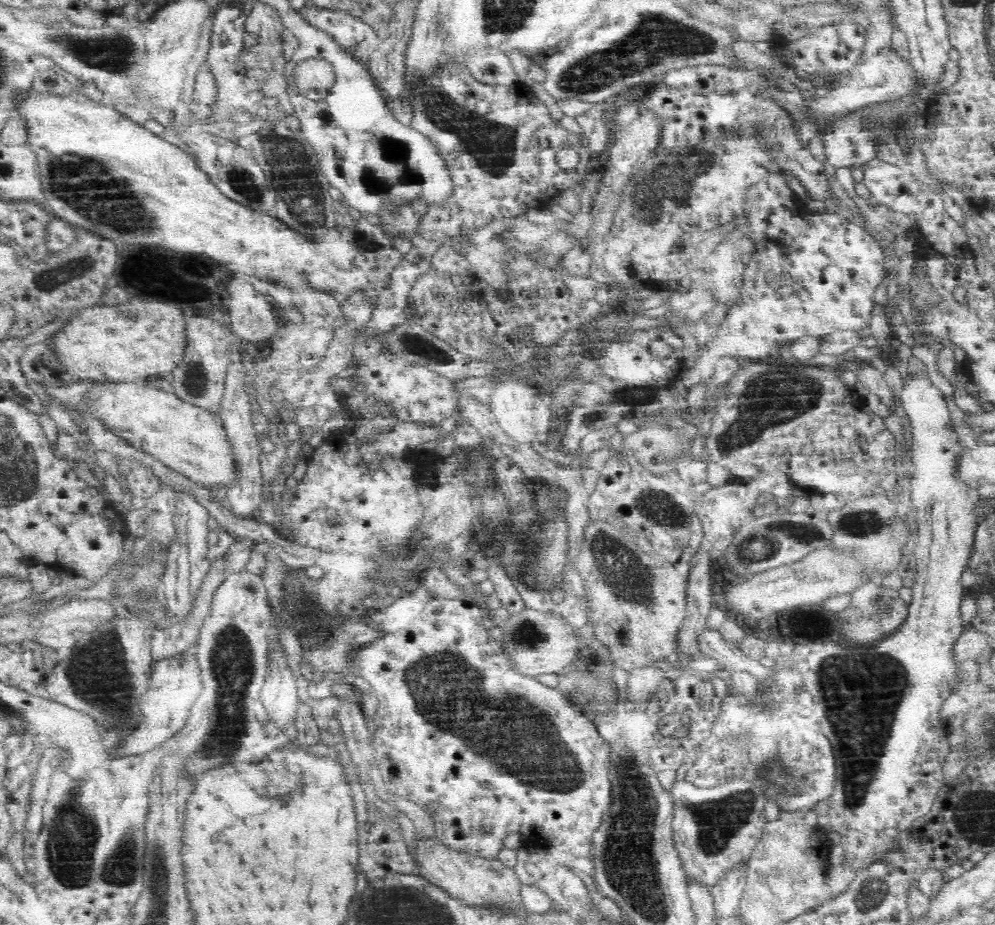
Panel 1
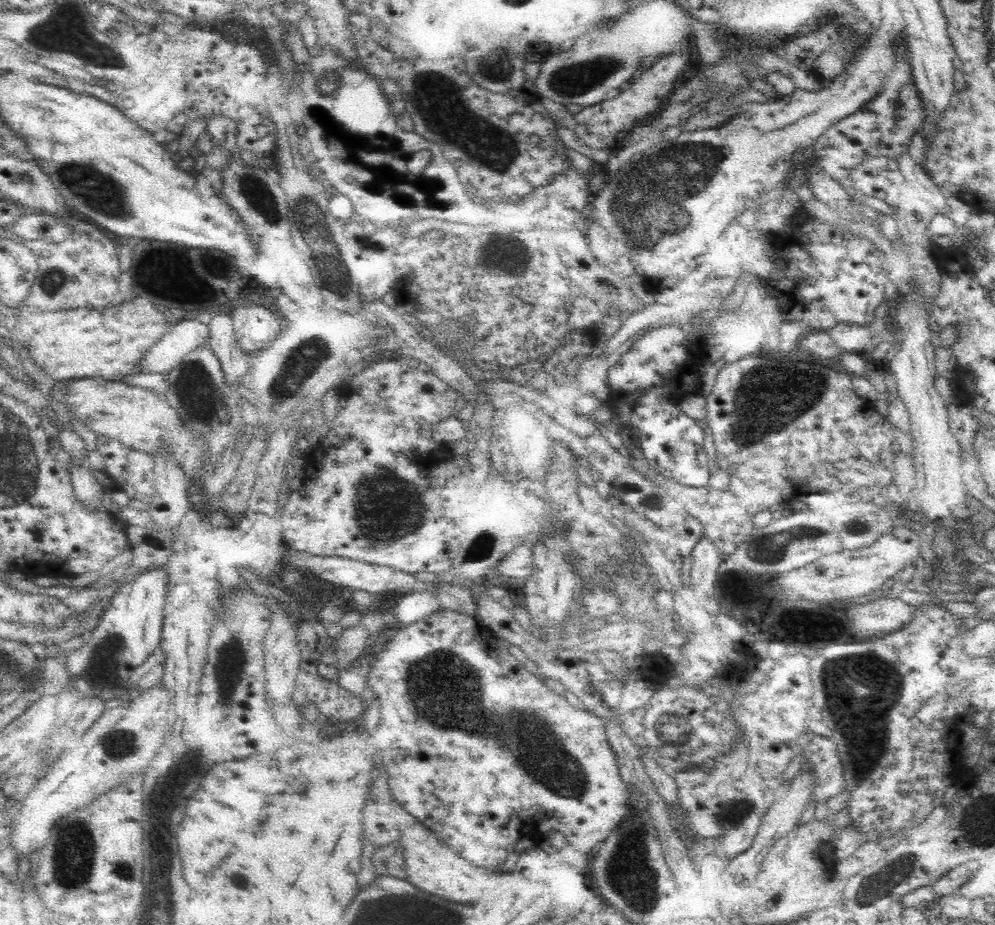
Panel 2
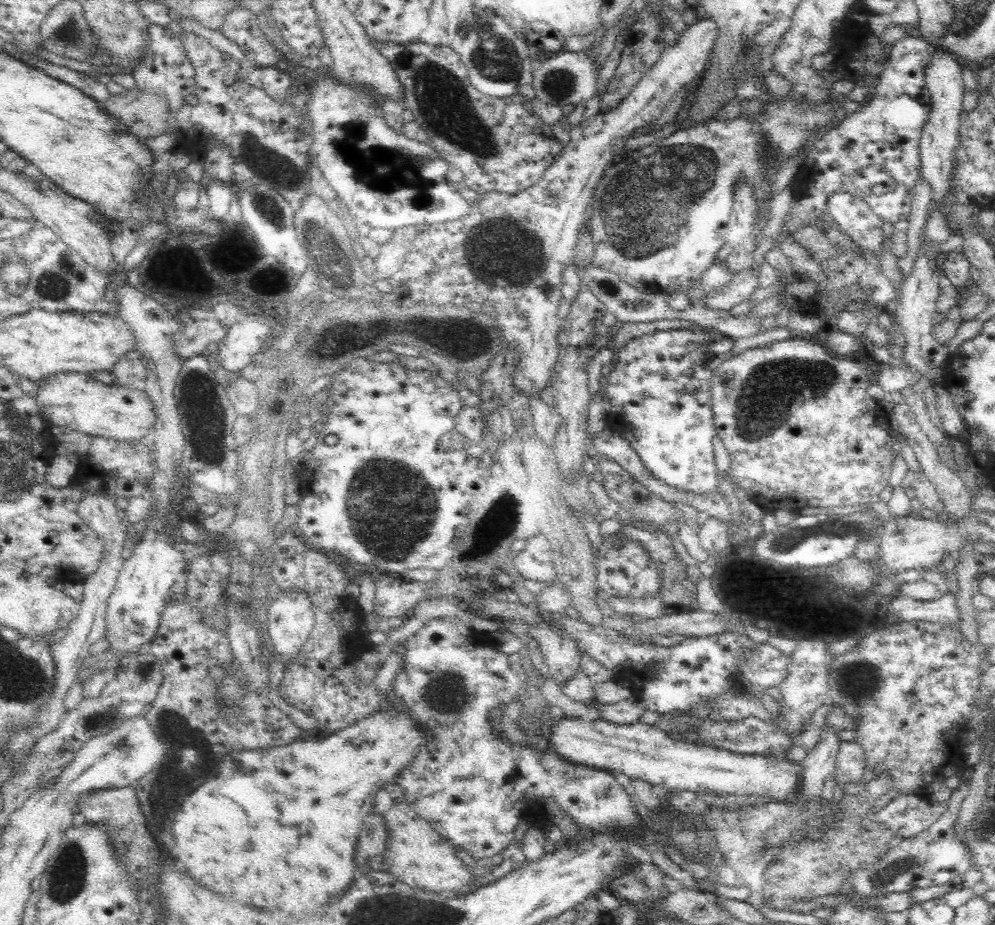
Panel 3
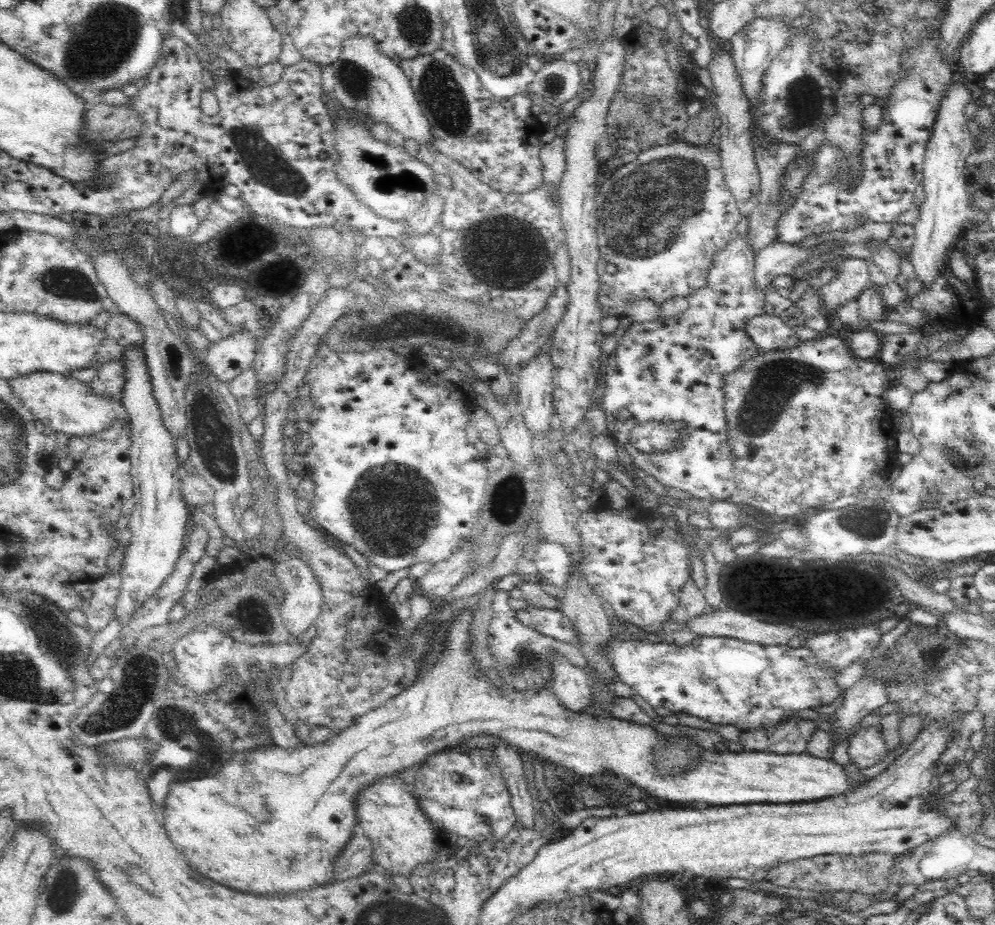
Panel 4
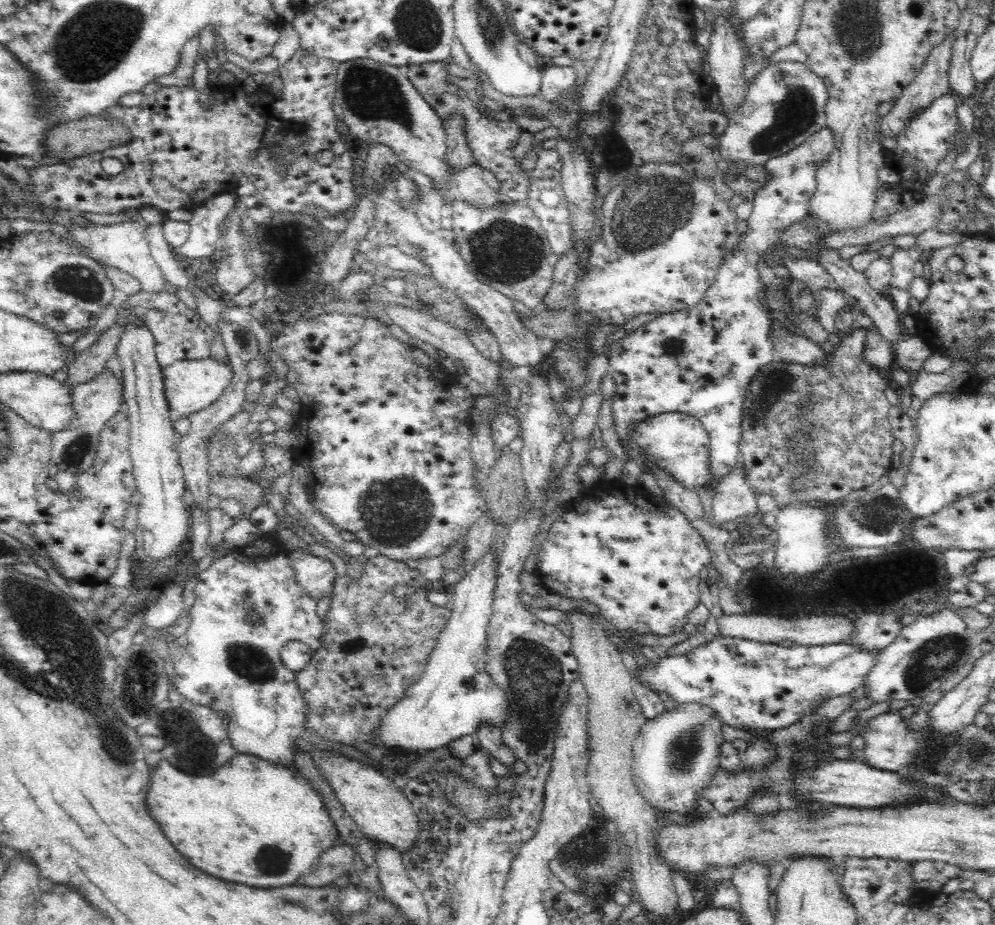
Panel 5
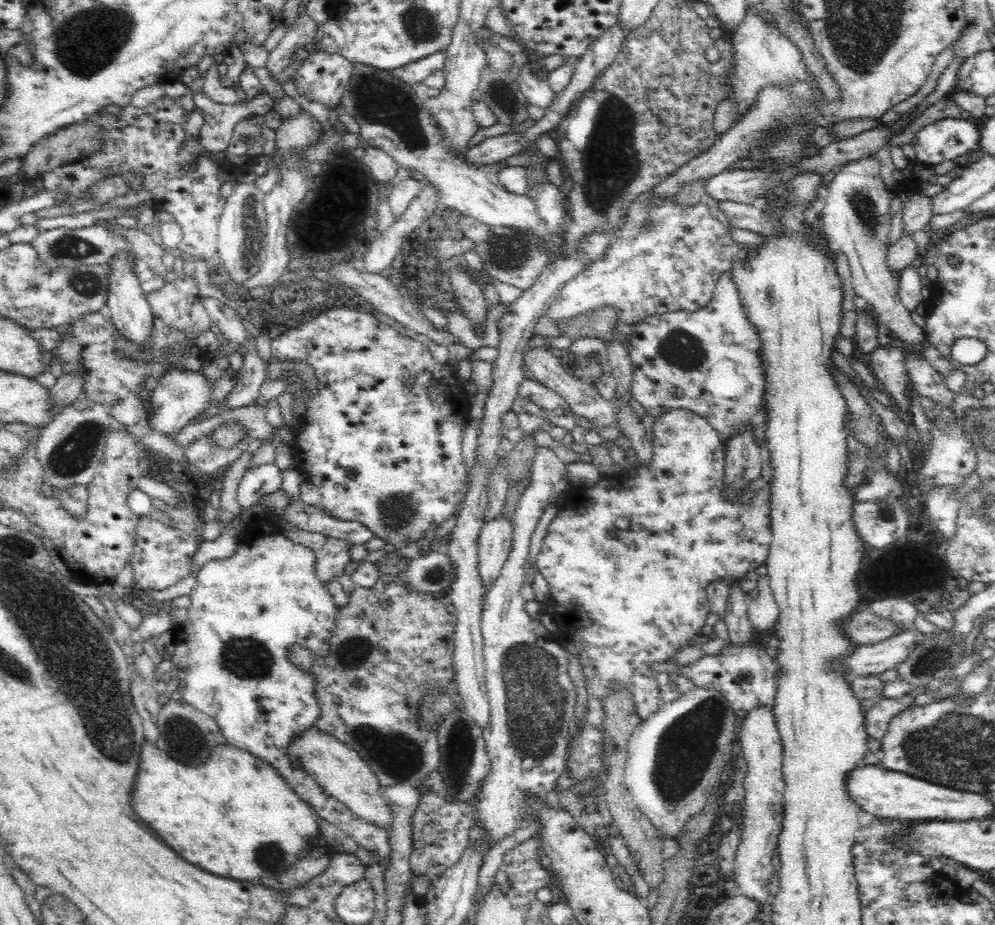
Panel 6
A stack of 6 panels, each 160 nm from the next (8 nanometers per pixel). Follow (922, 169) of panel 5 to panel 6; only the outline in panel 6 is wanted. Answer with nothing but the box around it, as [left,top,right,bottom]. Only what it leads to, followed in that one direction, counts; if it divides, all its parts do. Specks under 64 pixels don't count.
[910,118,979,167]

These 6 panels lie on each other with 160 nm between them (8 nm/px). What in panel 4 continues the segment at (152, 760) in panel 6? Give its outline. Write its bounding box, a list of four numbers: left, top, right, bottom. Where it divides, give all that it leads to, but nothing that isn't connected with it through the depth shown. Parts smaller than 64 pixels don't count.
[164,609,852,896]

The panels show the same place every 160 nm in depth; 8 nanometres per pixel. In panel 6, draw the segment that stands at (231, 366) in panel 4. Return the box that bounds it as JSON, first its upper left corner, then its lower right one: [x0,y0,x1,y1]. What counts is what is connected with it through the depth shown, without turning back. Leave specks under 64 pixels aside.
[148,367,213,434]

